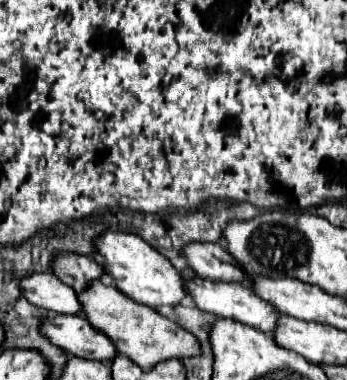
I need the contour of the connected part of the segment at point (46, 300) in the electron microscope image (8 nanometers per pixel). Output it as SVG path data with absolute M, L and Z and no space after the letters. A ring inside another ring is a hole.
M31 272L19 280L23 296L47 312L57 314L81 314L81 304L75 298L75 290L67 288L61 280L55 280L49 272Z

